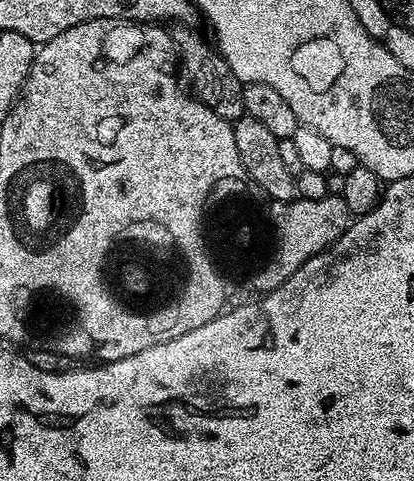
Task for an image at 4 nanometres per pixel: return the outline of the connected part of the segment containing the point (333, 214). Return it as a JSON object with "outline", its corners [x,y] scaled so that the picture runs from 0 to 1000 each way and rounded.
{"outline":[[[787,405],[771,414],[713,412],[674,422],[664,432],[671,435],[657,445],[657,459],[674,476],[671,526],[652,555],[623,574],[628,611],[667,603],[679,590],[696,586],[696,578],[705,578],[705,570],[715,570],[715,561],[725,561],[725,553],[744,545],[744,536],[785,524],[807,509],[850,464],[841,428],[824,407]]]}

